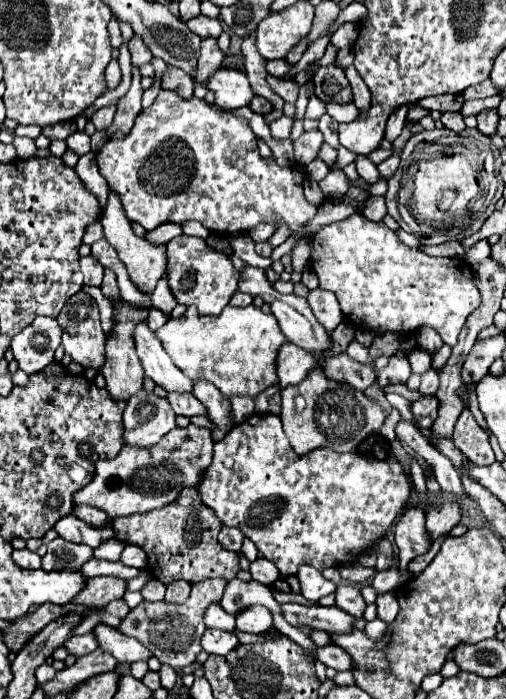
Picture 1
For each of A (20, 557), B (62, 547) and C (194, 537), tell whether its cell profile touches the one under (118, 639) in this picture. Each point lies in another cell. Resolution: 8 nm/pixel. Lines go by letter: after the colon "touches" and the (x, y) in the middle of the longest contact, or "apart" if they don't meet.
A: apart
B: apart
C: apart

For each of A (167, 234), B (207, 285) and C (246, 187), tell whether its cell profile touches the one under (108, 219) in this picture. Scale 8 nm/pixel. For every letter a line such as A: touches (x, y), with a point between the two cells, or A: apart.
A: touches (154, 243)
B: touches (165, 260)
C: touches (121, 204)

